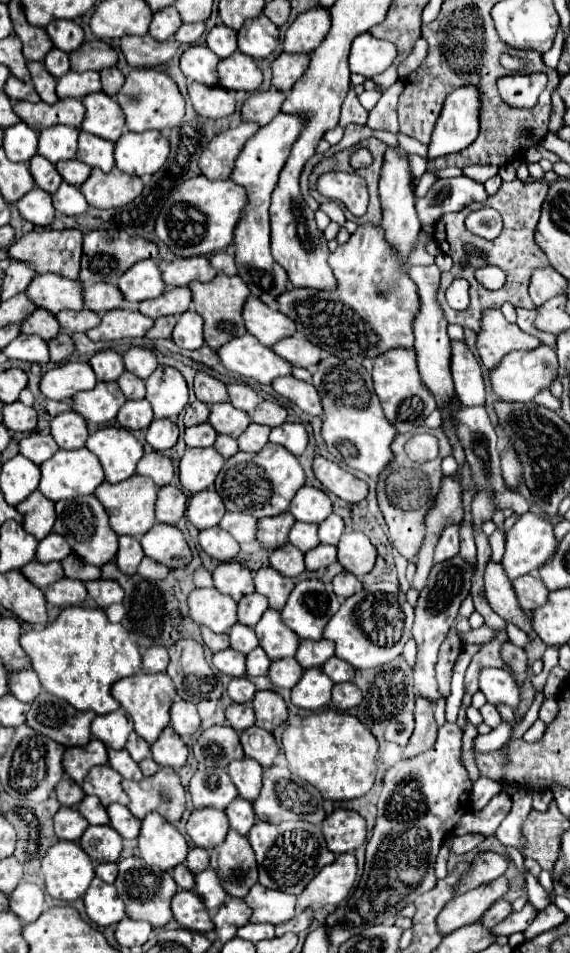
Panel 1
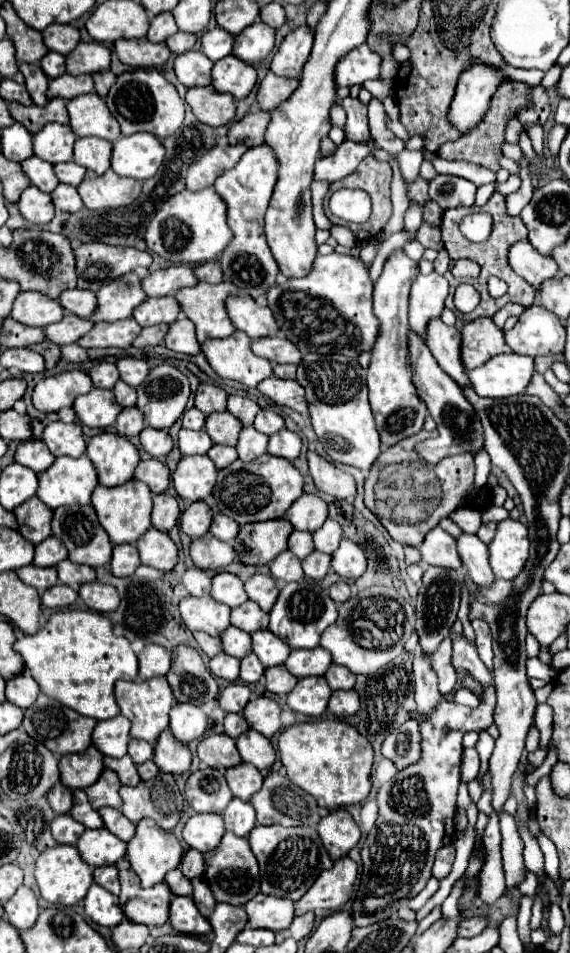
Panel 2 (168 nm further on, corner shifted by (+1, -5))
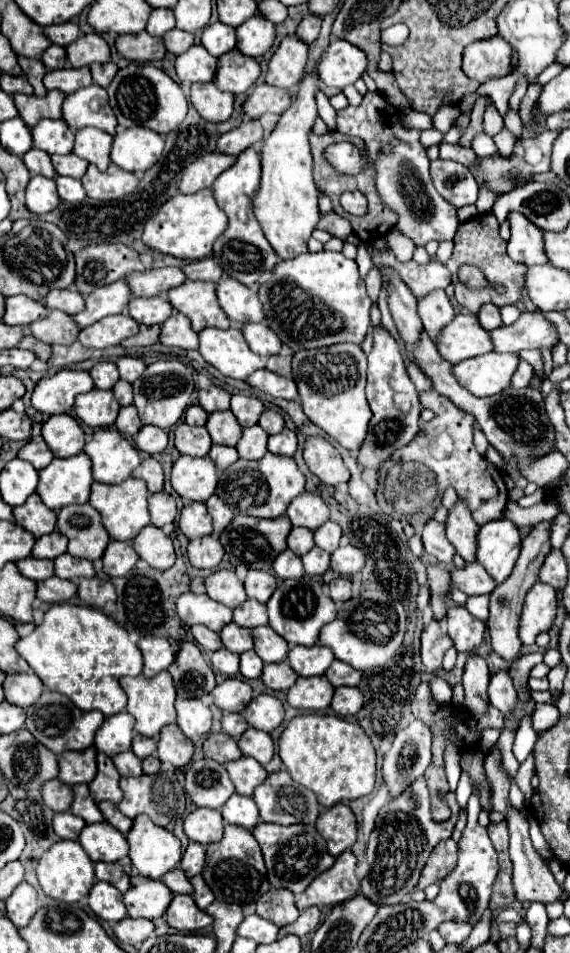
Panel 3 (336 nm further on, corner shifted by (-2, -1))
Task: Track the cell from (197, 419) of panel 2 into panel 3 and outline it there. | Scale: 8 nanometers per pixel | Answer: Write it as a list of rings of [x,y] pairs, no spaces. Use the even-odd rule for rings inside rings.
[[[193,404],[193,406],[189,406],[189,410],[185,412],[185,422],[187,422],[189,426],[205,426],[207,416],[209,416],[209,414],[207,414],[199,404]]]

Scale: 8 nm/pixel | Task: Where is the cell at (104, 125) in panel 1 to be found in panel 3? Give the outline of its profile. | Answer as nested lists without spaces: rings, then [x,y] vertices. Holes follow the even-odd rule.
[[[91,84],[85,90],[77,90],[69,94],[63,102],[63,118],[73,130],[95,126],[103,132],[115,134],[115,126],[117,126],[115,114],[107,100],[107,90],[97,84]]]

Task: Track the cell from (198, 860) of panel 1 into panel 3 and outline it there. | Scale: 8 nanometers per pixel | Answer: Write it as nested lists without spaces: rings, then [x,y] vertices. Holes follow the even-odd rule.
[[[189,842],[183,858],[181,858],[181,864],[179,868],[185,872],[187,878],[199,874],[203,870],[203,862],[205,862],[205,848],[197,842]]]

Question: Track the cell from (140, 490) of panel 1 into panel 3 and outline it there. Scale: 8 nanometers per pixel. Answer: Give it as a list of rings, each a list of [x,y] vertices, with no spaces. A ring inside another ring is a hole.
[[[127,478],[121,484],[99,484],[93,482],[91,486],[91,506],[101,514],[101,522],[113,540],[133,540],[147,524],[149,524],[149,510],[147,510],[147,486],[137,478]]]

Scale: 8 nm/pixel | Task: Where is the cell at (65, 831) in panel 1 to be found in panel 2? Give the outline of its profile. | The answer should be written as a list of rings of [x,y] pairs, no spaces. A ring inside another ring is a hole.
[[[60,814],[54,818],[54,822],[50,824],[52,826],[52,834],[54,834],[54,846],[75,846],[78,842],[78,838],[82,836],[82,832],[86,830],[80,822],[76,822],[74,818],[70,818],[70,814]],[[72,844],[72,845],[63,845]]]

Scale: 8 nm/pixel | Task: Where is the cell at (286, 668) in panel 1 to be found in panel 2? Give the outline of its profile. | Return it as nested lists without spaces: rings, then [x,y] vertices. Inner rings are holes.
[[[284,664],[266,668],[264,676],[266,676],[266,688],[274,694],[288,694],[298,682],[298,678],[294,678],[294,674],[290,674]]]

